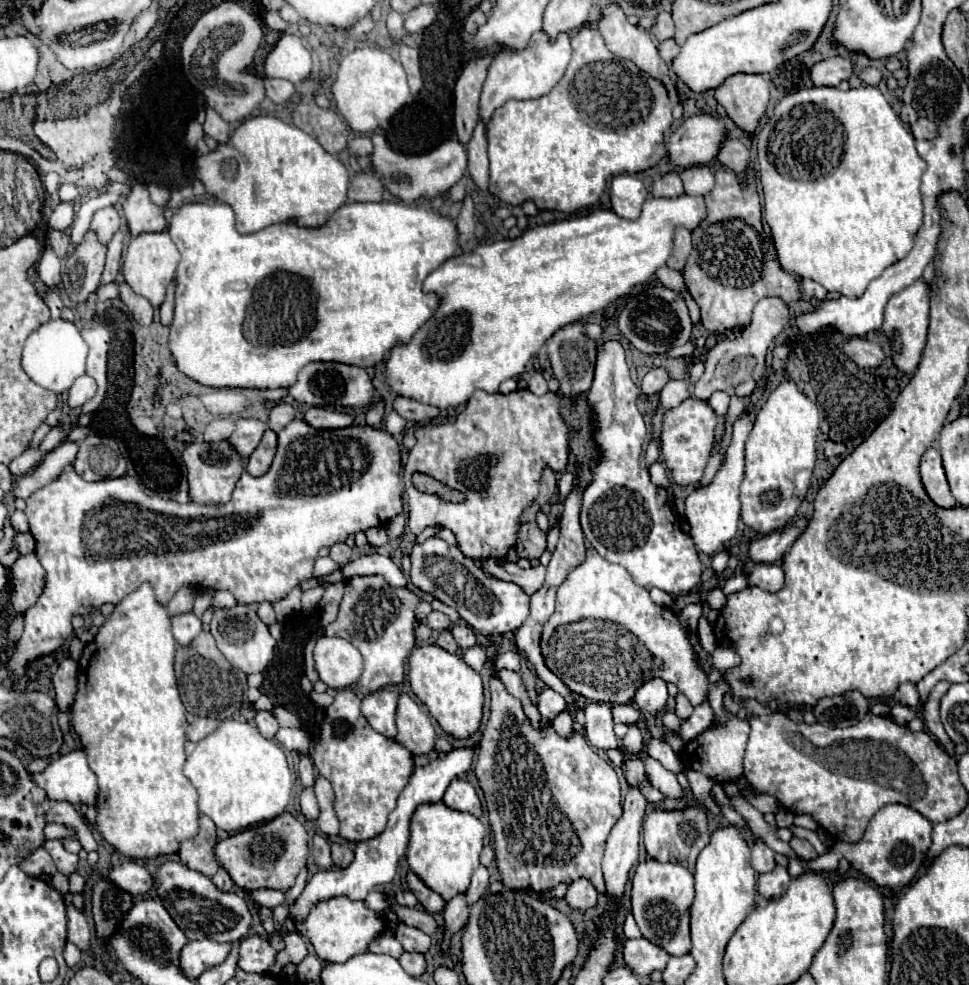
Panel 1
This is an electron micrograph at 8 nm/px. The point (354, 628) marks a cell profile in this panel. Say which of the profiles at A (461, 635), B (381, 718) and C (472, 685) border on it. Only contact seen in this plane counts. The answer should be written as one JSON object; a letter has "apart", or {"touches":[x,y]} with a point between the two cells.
{"A":"apart","B":{"touches":[378,689]},"C":{"touches":[408,659]}}

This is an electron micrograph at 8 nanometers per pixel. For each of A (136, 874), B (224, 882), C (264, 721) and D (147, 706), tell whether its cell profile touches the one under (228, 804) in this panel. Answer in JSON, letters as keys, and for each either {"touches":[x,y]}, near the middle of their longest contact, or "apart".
{"A":"apart","B":"apart","C":{"touches":[262,734]},"D":{"touches":[192,784]}}

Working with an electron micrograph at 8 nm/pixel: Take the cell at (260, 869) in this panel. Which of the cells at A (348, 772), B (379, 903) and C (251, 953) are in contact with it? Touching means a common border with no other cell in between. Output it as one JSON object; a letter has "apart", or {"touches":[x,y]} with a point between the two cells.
{"A":"apart","B":"apart","C":"apart"}

